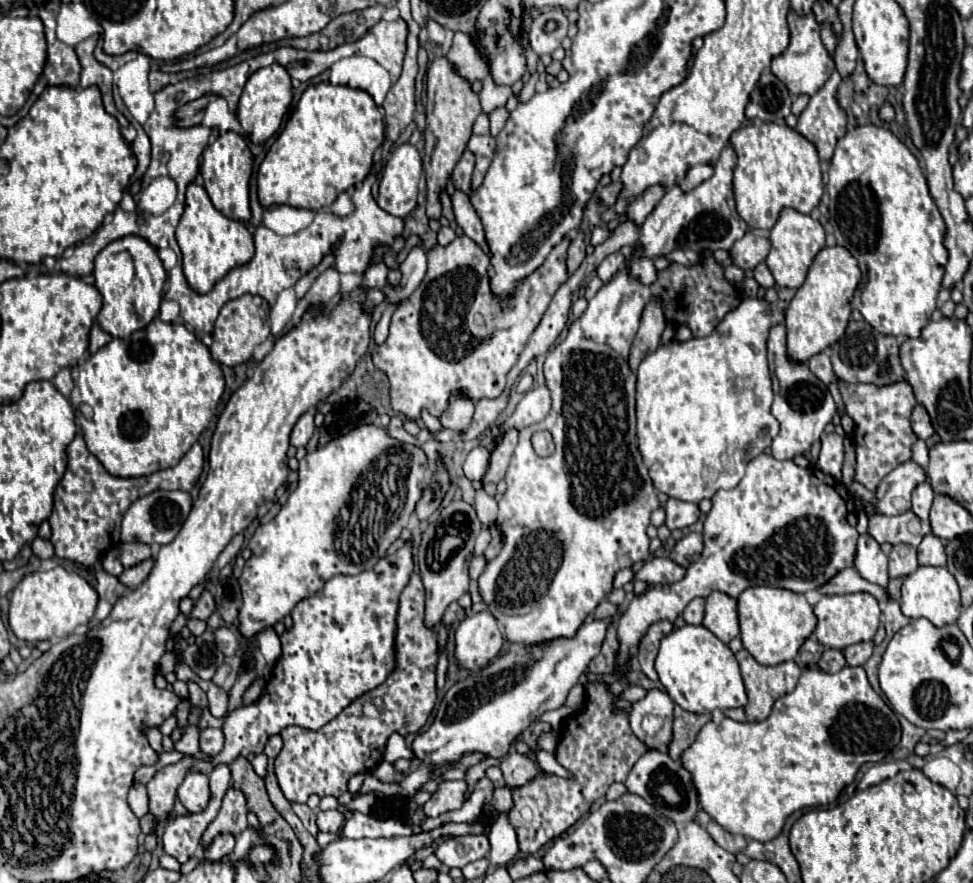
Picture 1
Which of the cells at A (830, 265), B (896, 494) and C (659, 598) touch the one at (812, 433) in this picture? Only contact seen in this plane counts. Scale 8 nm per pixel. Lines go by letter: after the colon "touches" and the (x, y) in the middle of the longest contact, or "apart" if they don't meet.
A: touches (786, 348)
B: apart
C: touches (780, 459)

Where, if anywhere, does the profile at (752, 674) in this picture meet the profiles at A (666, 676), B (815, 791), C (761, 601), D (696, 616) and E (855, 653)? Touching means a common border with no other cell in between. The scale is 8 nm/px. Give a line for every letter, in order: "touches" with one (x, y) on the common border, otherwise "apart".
A: touches (743, 684)
B: touches (772, 706)
C: touches (765, 664)
D: apart
E: apart

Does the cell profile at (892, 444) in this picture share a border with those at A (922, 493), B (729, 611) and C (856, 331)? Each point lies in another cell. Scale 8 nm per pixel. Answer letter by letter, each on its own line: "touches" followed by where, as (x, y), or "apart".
A: apart
B: apart
C: touches (870, 382)

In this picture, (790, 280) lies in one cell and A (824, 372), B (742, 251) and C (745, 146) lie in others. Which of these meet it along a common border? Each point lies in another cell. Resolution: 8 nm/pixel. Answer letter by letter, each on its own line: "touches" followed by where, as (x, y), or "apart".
A: apart
B: touches (769, 249)
C: touches (786, 208)

